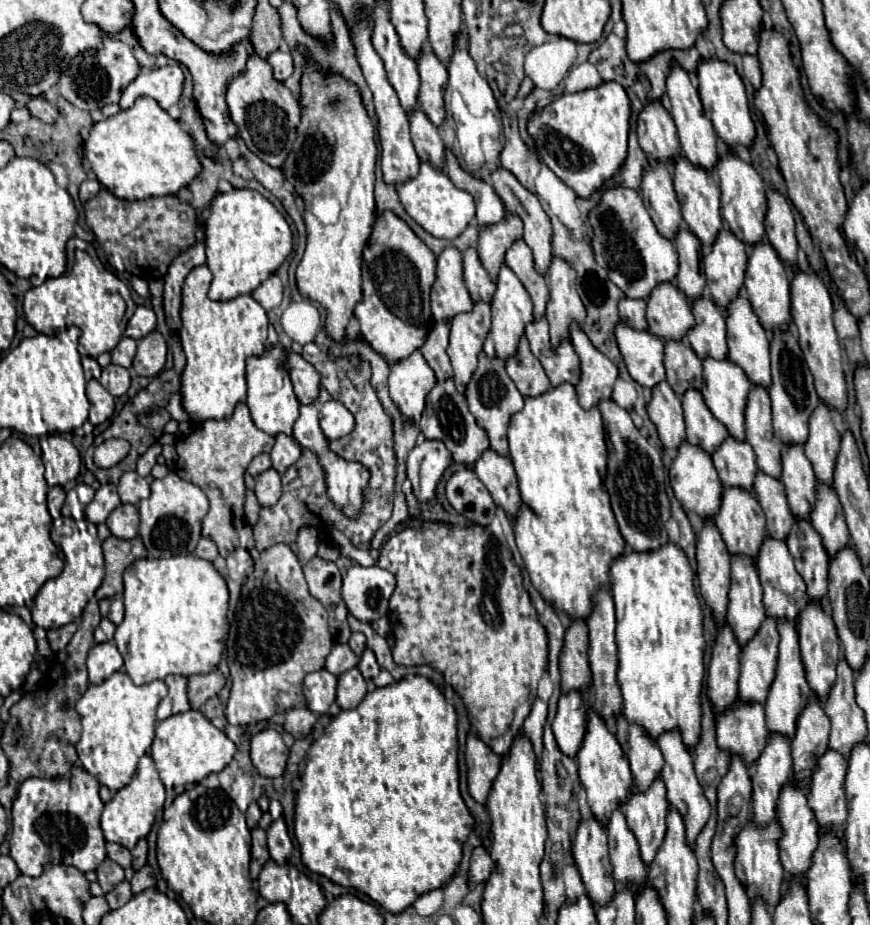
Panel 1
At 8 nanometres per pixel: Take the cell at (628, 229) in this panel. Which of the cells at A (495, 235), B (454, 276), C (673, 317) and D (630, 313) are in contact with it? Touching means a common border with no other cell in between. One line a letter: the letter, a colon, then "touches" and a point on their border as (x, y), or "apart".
A: apart
B: apart
C: touches (656, 284)
D: touches (634, 297)

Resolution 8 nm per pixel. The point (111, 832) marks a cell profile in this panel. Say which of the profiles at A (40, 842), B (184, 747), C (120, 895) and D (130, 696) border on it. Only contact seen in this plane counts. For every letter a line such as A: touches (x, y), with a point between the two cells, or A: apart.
A: touches (100, 825)
B: touches (157, 771)
C: apart
D: touches (133, 774)

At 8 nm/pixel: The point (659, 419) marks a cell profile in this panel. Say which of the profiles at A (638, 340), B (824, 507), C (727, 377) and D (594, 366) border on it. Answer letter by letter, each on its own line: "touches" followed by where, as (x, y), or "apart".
A: touches (658, 382)
B: apart
C: apart
D: apart

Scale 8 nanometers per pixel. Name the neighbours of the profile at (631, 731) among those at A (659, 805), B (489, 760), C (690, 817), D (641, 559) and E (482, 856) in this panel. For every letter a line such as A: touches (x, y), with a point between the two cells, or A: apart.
A: touches (648, 787)
B: apart
C: touches (662, 758)
D: touches (638, 726)
E: apart

